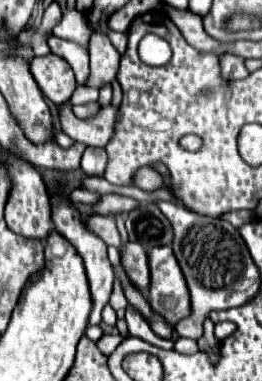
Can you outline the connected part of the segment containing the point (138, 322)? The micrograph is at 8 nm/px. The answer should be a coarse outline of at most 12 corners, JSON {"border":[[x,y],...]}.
{"border":[[132,307],[126,309],[130,335],[162,349],[174,347],[172,339],[162,339]]}

